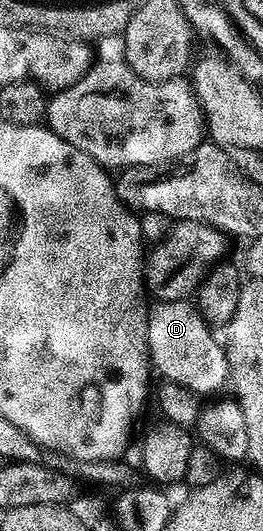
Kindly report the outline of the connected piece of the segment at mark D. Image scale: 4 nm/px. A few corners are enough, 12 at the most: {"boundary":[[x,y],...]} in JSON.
{"boundary":[[189,300],[146,314],[153,372],[205,395],[230,376],[223,342]]}

